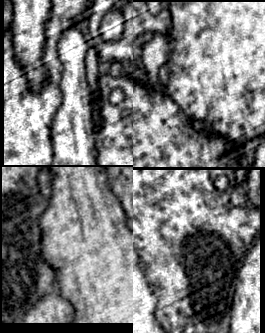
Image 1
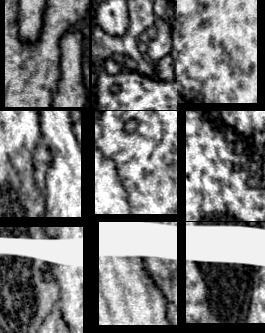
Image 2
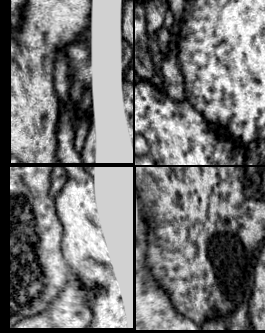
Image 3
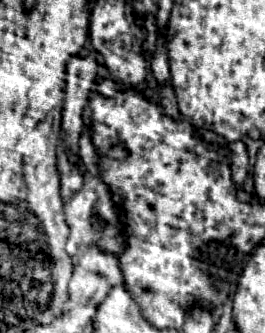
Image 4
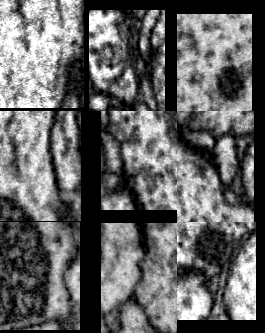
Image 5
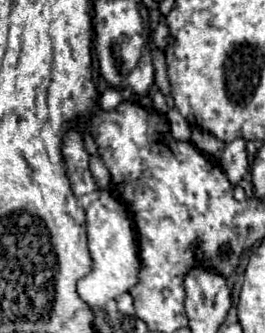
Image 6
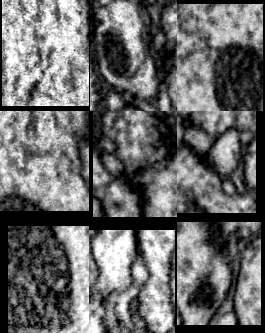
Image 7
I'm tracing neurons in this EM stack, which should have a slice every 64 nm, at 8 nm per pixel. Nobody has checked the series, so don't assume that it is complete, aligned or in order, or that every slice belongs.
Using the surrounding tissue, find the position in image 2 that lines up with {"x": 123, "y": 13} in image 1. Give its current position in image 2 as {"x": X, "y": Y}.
{"x": 123, "y": 9}

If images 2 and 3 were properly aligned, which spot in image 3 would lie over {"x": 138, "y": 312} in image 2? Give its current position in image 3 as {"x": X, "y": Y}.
{"x": 143, "y": 305}

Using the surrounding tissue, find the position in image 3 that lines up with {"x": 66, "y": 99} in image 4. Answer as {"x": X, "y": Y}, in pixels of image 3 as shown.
{"x": 65, "y": 98}

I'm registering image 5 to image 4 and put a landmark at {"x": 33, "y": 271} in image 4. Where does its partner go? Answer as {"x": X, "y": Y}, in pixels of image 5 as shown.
{"x": 21, "y": 267}

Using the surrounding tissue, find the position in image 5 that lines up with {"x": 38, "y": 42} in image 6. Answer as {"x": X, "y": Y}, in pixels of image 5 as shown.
{"x": 29, "y": 42}

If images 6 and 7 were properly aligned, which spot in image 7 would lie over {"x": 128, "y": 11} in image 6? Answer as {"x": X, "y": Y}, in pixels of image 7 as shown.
{"x": 126, "y": 13}

